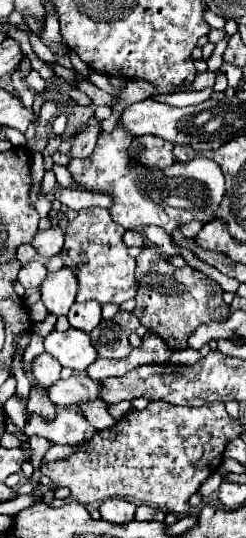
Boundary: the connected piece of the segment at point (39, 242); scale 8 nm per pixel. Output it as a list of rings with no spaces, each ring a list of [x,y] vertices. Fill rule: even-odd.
[[[51,227],[47,231],[39,231],[31,245],[37,249],[37,253],[45,259],[57,255],[63,249],[63,231],[57,227]]]

